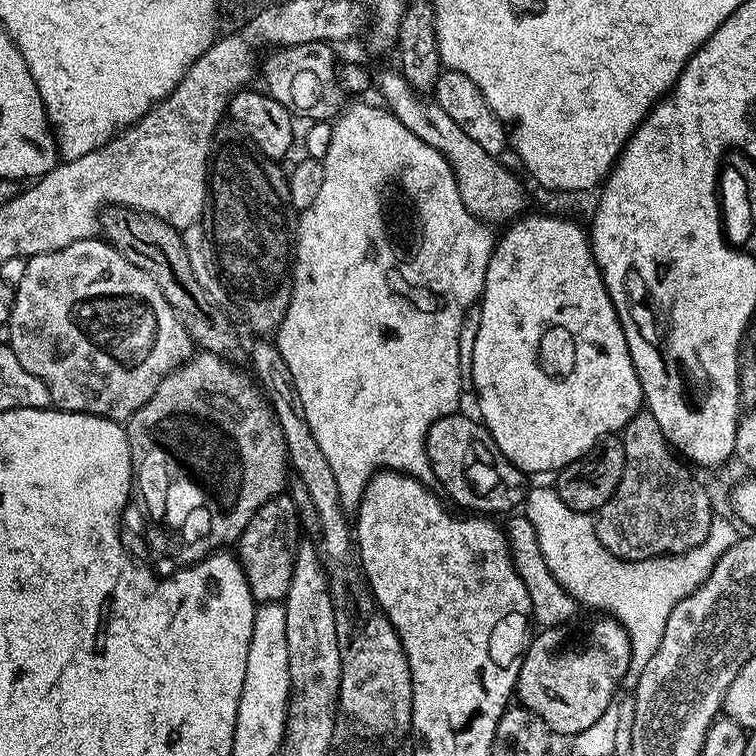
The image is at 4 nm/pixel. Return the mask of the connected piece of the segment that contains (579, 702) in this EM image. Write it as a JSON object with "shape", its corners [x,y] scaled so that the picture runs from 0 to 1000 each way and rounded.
{"shape":[[[795,813],[783,819],[788,820],[780,821],[774,828],[772,836],[761,836],[757,828],[710,835],[698,853],[683,898],[681,919],[685,926],[688,921],[687,930],[706,944],[712,944],[712,950],[722,955],[725,967],[737,975],[759,975],[779,964],[791,950],[795,950],[802,937],[812,930],[813,921],[810,919],[815,915],[815,905],[817,910],[817,896],[824,897],[833,881],[836,856],[824,828],[808,815]]]}

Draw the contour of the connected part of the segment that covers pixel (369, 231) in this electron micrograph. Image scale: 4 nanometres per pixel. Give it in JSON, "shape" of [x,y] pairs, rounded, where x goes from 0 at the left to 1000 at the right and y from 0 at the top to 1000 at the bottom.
{"shape":[[[462,136],[459,142],[451,147],[450,152],[444,155],[439,164],[439,177],[437,180],[437,198],[431,198],[429,205],[429,234],[426,235],[426,253],[422,254],[421,262],[415,262],[415,267],[409,275],[401,276],[396,282],[394,295],[389,302],[389,348],[386,352],[386,393],[384,394],[384,405],[378,410],[378,415],[373,421],[370,433],[362,442],[362,454],[373,468],[373,474],[378,474],[378,484],[384,484],[384,495],[389,500],[389,511],[394,516],[394,526],[399,532],[399,542],[405,548],[405,558],[410,558],[410,569],[415,574],[415,581],[421,583],[421,591],[426,594],[427,603],[431,604],[431,611],[437,611],[437,622],[442,622],[442,638],[447,638],[447,659],[452,664],[456,675],[466,675],[476,665],[476,660],[481,657],[481,649],[487,642],[487,635],[493,627],[504,622],[516,624],[536,624],[540,630],[546,630],[550,635],[560,635],[562,638],[573,634],[571,618],[566,610],[563,601],[563,574],[569,569],[569,563],[574,558],[579,558],[579,553],[590,553],[599,549],[604,544],[603,540],[611,528],[608,517],[608,501],[606,500],[606,447],[611,437],[611,426],[614,425],[614,414],[618,409],[626,406],[634,398],[636,389],[640,386],[640,374],[643,373],[643,352],[651,340],[651,331],[653,327],[653,307],[644,295],[631,286],[626,286],[622,278],[612,271],[611,261],[607,257],[606,246],[603,245],[602,231],[598,228],[597,220],[591,214],[591,209],[586,206],[573,193],[566,193],[563,188],[558,188],[552,179],[545,177],[515,148],[513,143],[501,140],[496,143],[492,138],[466,138]]]}

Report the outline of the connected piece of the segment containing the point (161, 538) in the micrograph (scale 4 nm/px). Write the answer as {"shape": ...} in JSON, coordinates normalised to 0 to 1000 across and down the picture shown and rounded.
{"shape":[[[261,464],[249,472],[246,480],[237,481],[220,500],[214,500],[214,505],[209,511],[209,516],[204,516],[198,532],[193,532],[193,537],[184,540],[167,558],[177,640],[183,647],[183,656],[185,651],[192,669],[196,671],[197,685],[201,687],[201,700],[196,704],[196,714],[214,734],[234,741],[234,747],[238,749],[261,745],[283,730],[311,721],[316,716],[317,708],[325,701],[331,685],[336,685],[336,680],[344,671],[358,661],[361,656],[372,655],[384,634],[378,585],[373,579],[373,569],[368,563],[365,552],[360,549],[360,537],[354,533],[343,507],[327,491],[323,493],[315,483],[307,480],[312,479],[282,466]]]}

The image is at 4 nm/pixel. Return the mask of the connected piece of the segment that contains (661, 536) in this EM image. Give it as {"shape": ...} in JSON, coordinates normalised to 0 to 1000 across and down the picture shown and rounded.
{"shape":[[[856,542],[843,545],[829,563],[821,567],[820,578],[828,610],[823,636],[787,684],[788,709],[799,725],[824,741],[852,742],[860,737],[910,730],[918,722],[927,721],[938,709],[944,687],[939,656],[913,624],[914,618],[890,598],[870,558],[865,557],[865,550]]]}

